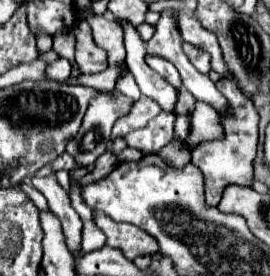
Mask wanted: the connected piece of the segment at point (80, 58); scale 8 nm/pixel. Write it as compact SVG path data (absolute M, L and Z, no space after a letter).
M76 22L74 34L76 34L76 62L78 62L78 68L82 70L82 74L106 70L108 68L106 50L102 50L100 46L94 44L88 22Z

